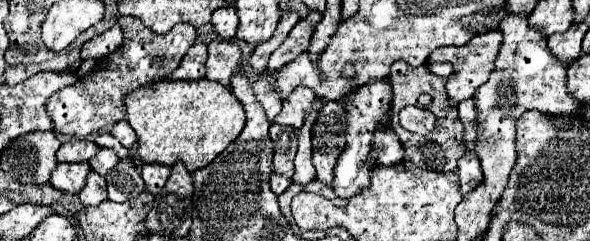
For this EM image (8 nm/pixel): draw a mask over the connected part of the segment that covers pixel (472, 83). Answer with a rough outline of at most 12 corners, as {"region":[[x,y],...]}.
{"region":[[500,30],[460,48],[438,48],[427,63],[454,66],[452,100],[472,98],[502,46]]}

